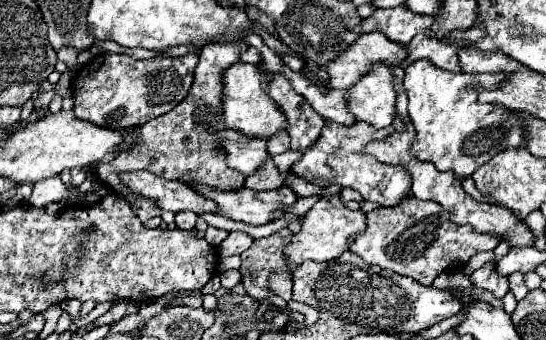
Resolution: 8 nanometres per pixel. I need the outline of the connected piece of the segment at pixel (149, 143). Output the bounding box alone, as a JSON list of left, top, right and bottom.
[93,41,249,223]

